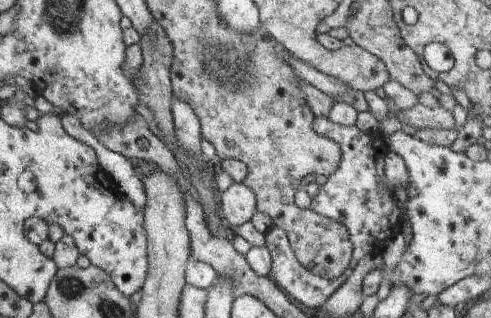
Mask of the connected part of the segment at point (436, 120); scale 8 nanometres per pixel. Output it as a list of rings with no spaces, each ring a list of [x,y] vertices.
[[[418,103],[408,110],[399,109],[398,112],[390,115],[395,115],[402,124],[409,124],[415,129],[455,128],[452,113],[441,105],[436,108],[430,108]]]

